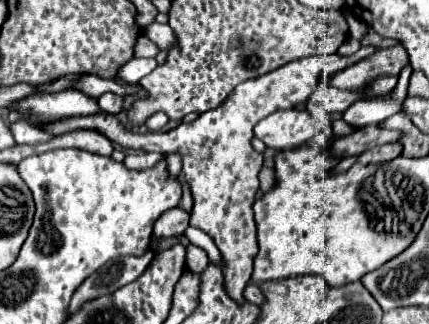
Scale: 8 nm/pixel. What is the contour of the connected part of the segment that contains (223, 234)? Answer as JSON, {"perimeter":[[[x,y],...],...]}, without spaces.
{"perimeter":[[[304,57],[294,63],[288,63],[276,71],[260,75],[258,79],[250,79],[240,83],[234,93],[220,105],[218,109],[202,113],[192,123],[180,123],[176,129],[168,133],[134,133],[124,129],[124,125],[106,113],[74,117],[74,119],[58,119],[58,123],[48,123],[40,127],[52,137],[76,131],[76,129],[92,129],[100,131],[112,143],[134,149],[134,151],[156,151],[160,155],[180,153],[182,155],[182,171],[192,189],[194,209],[190,217],[190,225],[202,229],[212,237],[216,247],[222,253],[224,261],[224,279],[228,295],[238,303],[244,301],[244,287],[252,275],[252,263],[258,253],[256,243],[256,223],[252,215],[252,203],[258,191],[258,173],[262,169],[262,153],[252,147],[252,129],[254,125],[270,115],[276,109],[290,109],[298,103],[304,103],[310,93],[320,83],[320,57]]]}

